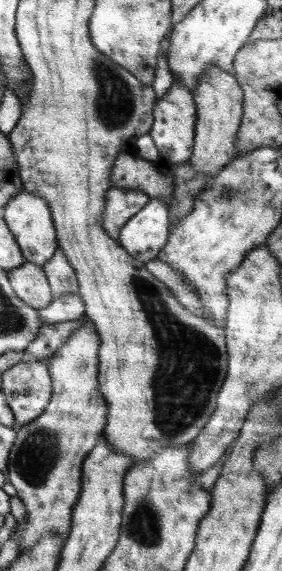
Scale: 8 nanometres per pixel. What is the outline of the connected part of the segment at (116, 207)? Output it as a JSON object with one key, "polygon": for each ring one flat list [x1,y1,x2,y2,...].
{"polygon":[[114,188,105,194,104,210,101,216,101,226,105,233,119,242,120,229,130,217,148,204,151,199,148,194,139,190]]}

